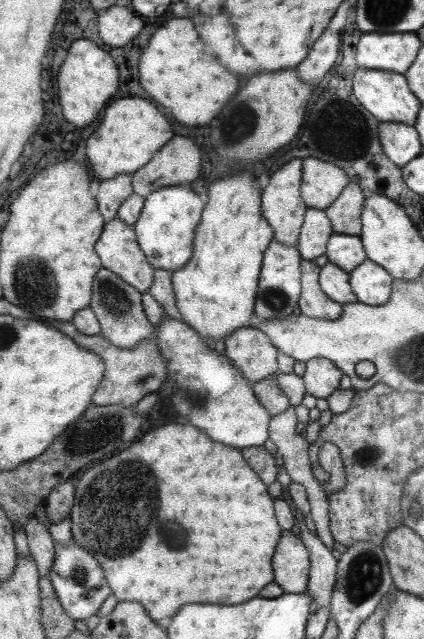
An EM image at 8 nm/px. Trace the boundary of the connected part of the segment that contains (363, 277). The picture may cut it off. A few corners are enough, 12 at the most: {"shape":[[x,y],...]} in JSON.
{"shape":[[369,258],[350,271],[358,301],[390,301],[393,276]]}

